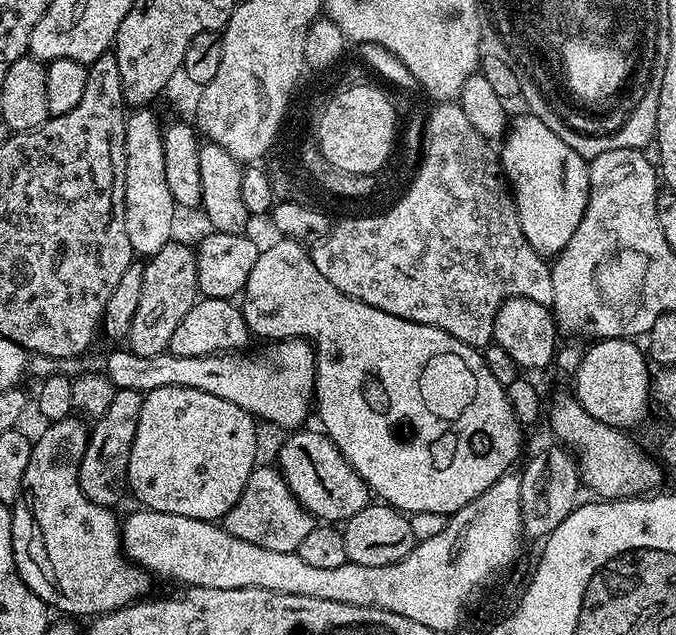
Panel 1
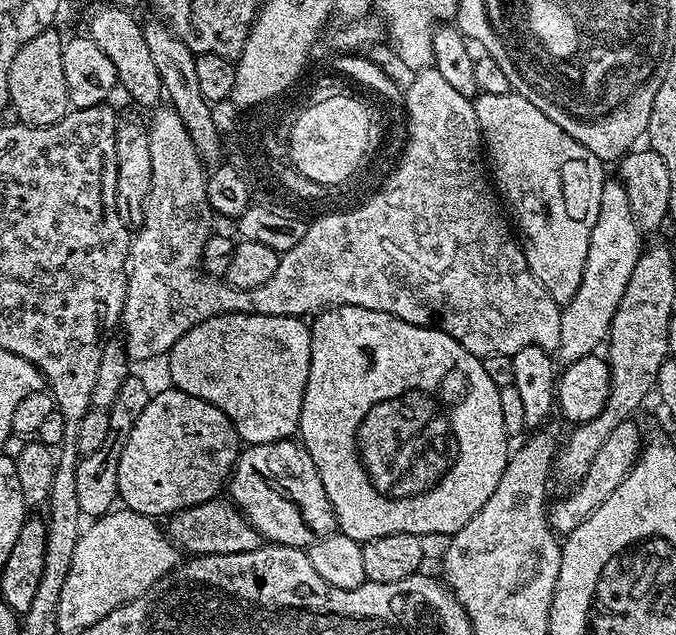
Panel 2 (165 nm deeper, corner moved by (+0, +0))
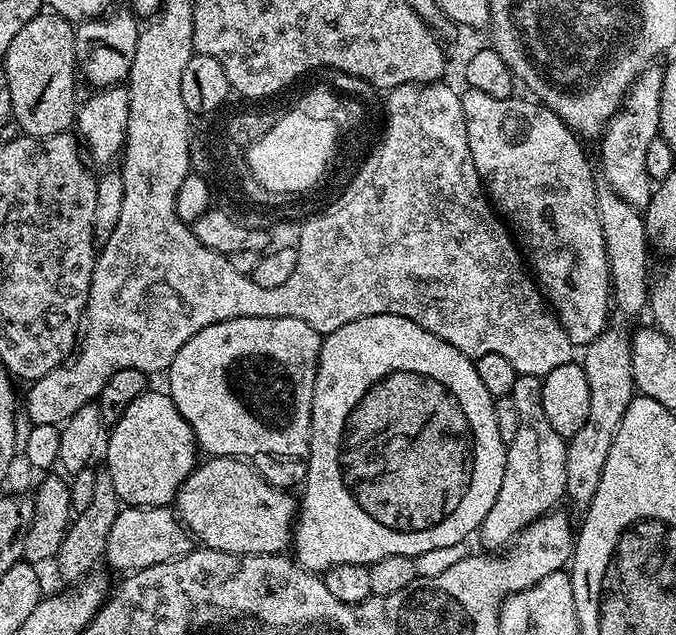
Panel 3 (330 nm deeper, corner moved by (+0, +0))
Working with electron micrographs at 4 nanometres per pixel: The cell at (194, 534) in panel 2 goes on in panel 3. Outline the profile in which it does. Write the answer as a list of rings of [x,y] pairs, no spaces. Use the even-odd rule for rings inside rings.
[[[121,507],[114,526],[110,526],[110,538],[106,542],[104,560],[120,574],[131,574],[138,568],[158,566],[162,562],[177,560],[180,556],[193,551],[194,537],[184,527],[184,521],[171,507],[138,508]]]

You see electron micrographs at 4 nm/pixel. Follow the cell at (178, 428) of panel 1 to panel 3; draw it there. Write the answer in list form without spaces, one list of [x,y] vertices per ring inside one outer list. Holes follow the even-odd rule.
[[[149,390],[138,398],[134,398],[134,402],[126,406],[126,414],[122,414],[111,425],[102,456],[108,459],[106,467],[112,479],[112,485],[125,505],[138,508],[162,508],[175,501],[182,482],[186,482],[186,478],[196,467],[198,463],[196,452],[198,453],[196,436],[192,433],[188,420],[182,418],[178,406],[174,406],[172,397],[164,390],[160,392]]]

